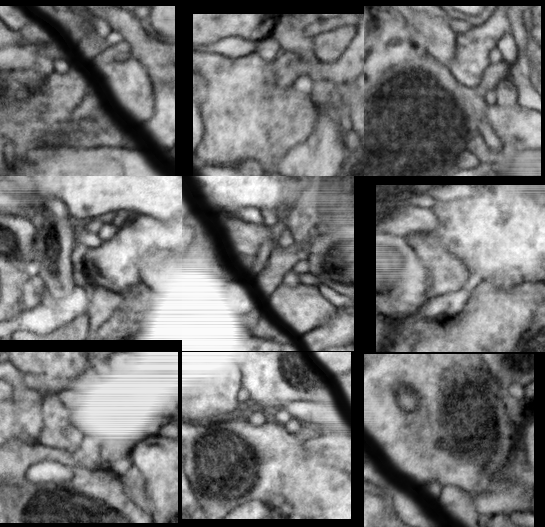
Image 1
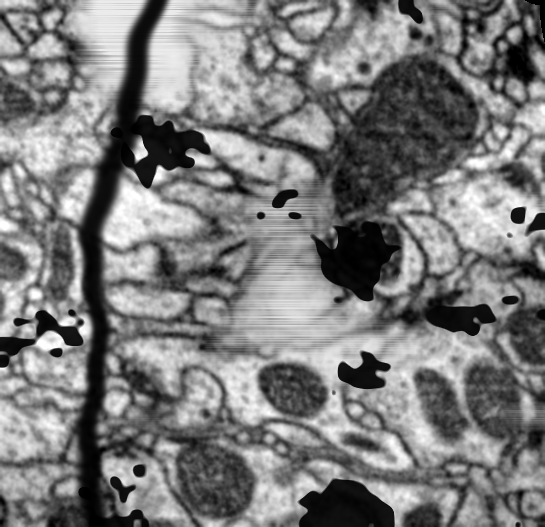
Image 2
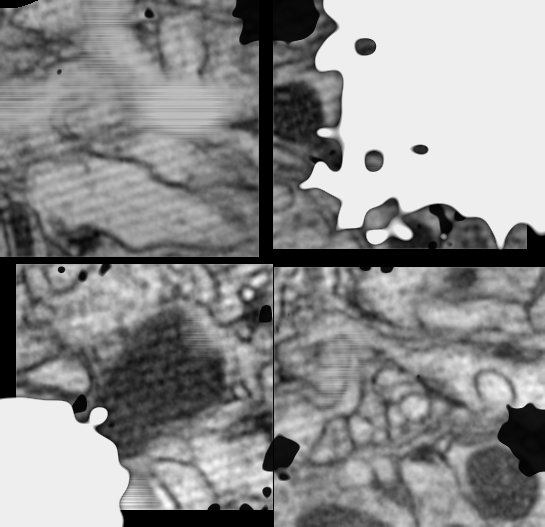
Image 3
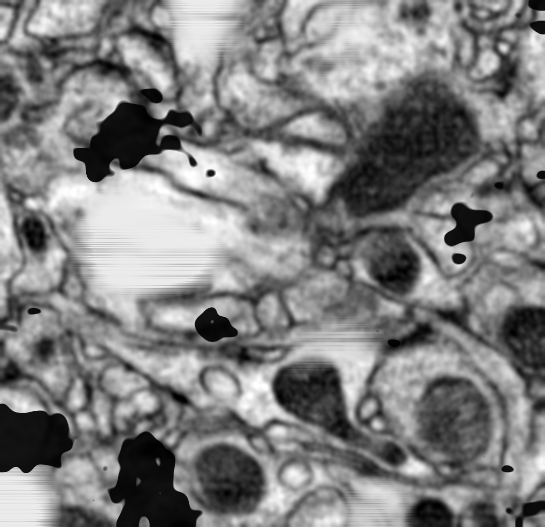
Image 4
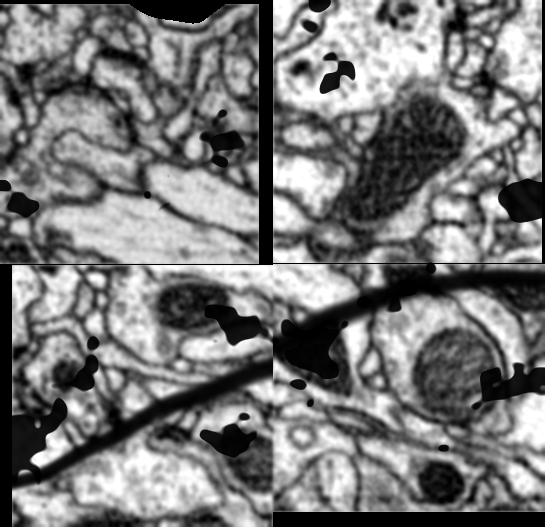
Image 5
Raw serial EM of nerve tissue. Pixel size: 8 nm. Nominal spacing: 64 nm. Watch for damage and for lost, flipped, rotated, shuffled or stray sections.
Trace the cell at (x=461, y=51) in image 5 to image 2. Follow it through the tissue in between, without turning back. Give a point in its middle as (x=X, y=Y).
(x=452, y=30)

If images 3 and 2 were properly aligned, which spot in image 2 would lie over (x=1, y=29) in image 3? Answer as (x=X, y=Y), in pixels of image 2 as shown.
(x=41, y=40)

